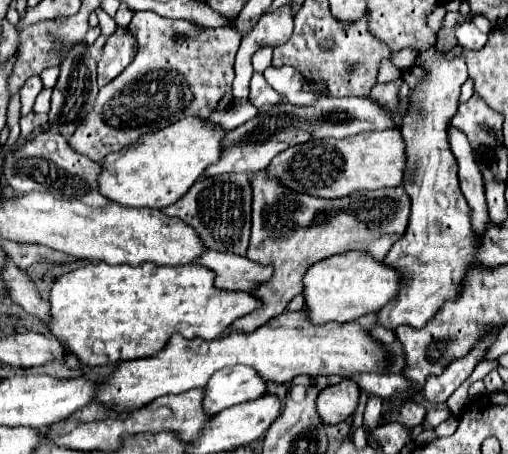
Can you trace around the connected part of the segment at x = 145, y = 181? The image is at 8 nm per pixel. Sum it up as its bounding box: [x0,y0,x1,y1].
[99,115,227,207]

